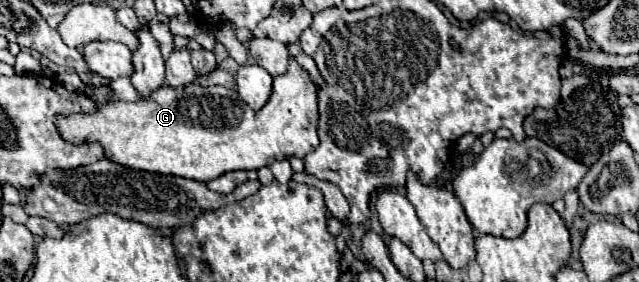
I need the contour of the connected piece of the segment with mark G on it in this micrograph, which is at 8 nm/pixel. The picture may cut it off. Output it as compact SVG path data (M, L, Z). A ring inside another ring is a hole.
M290 59L288 71L274 77L270 99L260 111L252 111L234 89L192 83L182 89L164 85L150 99L136 103L108 101L90 115L58 115L56 125L60 135L70 143L100 141L106 157L114 163L208 183L228 171L258 171L276 159L304 157L314 151L318 147L316 91L318 87L308 71Z

